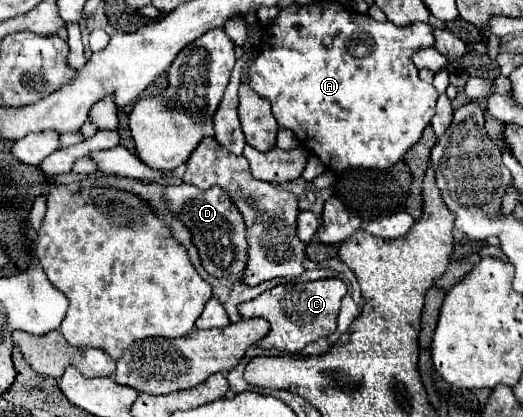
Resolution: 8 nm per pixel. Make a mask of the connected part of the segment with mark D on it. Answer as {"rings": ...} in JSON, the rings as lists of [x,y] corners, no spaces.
{"rings":[[[180,183],[180,185],[168,185],[164,191],[164,199],[168,201],[170,209],[182,217],[182,221],[192,229],[194,233],[194,245],[200,251],[200,259],[204,269],[214,277],[228,277],[240,279],[244,273],[244,267],[248,263],[248,241],[246,241],[246,221],[238,207],[232,203],[232,199],[226,195],[220,187],[210,187],[208,191],[202,191],[198,187]]]}

